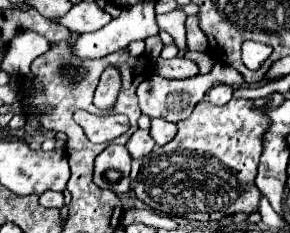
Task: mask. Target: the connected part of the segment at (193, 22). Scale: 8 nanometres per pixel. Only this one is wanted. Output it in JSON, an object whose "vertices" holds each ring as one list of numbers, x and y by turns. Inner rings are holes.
{"vertices":[[188,17,186,19,186,41,190,51,208,51,208,37,200,29,200,17]]}

